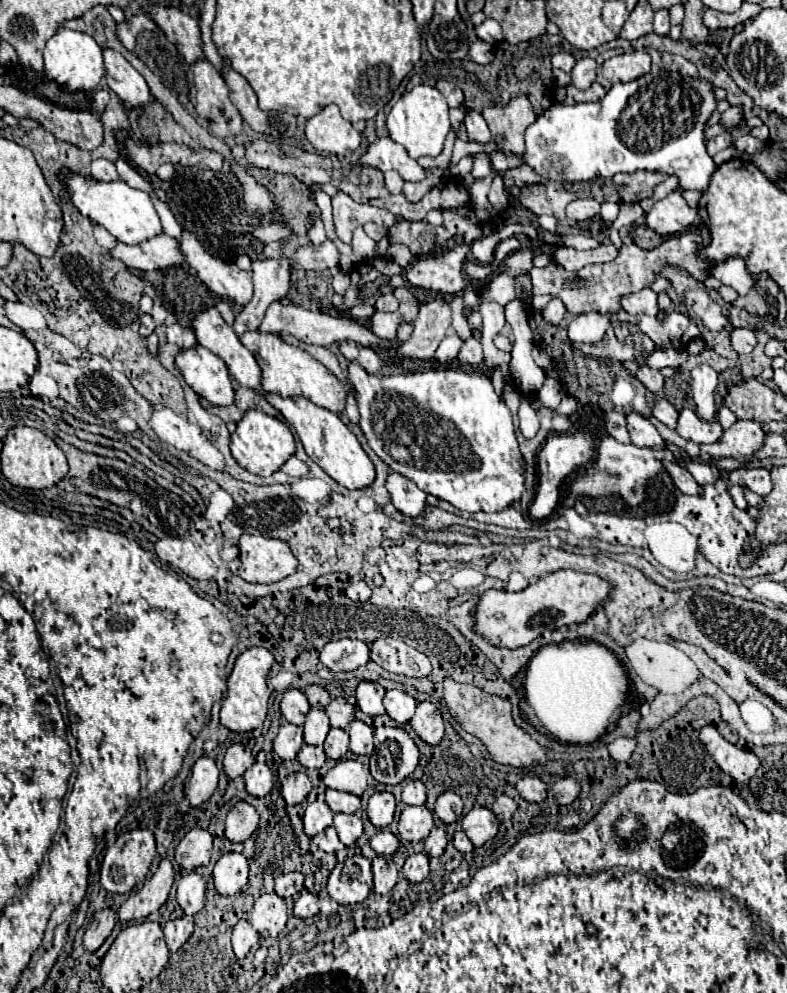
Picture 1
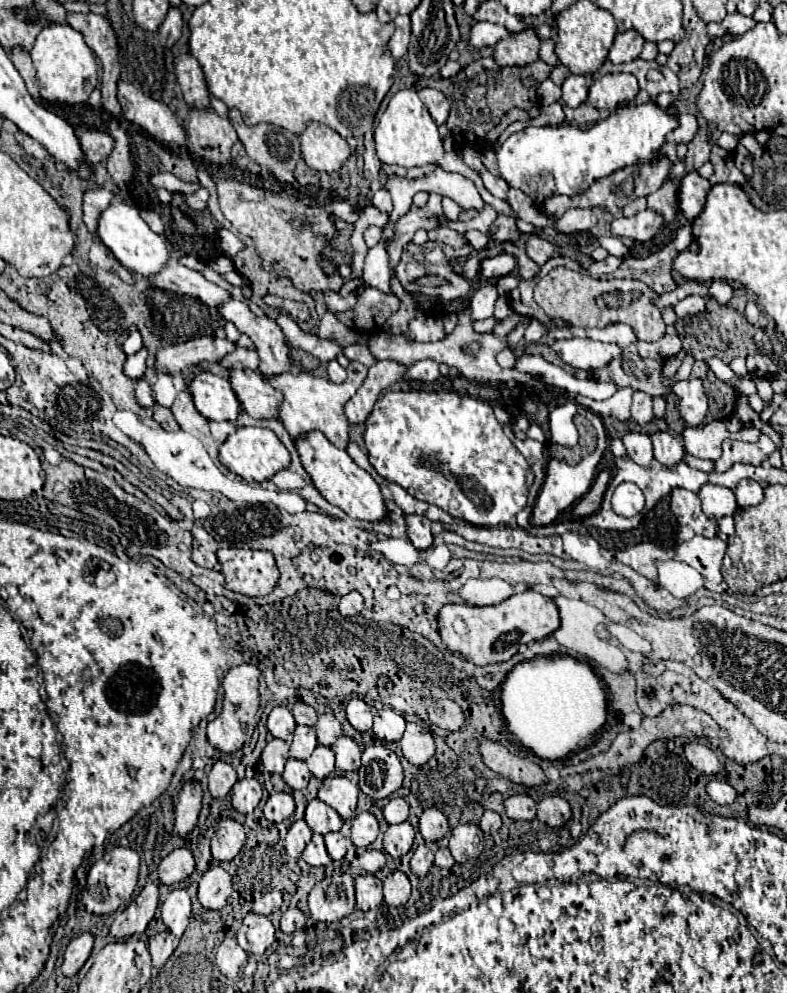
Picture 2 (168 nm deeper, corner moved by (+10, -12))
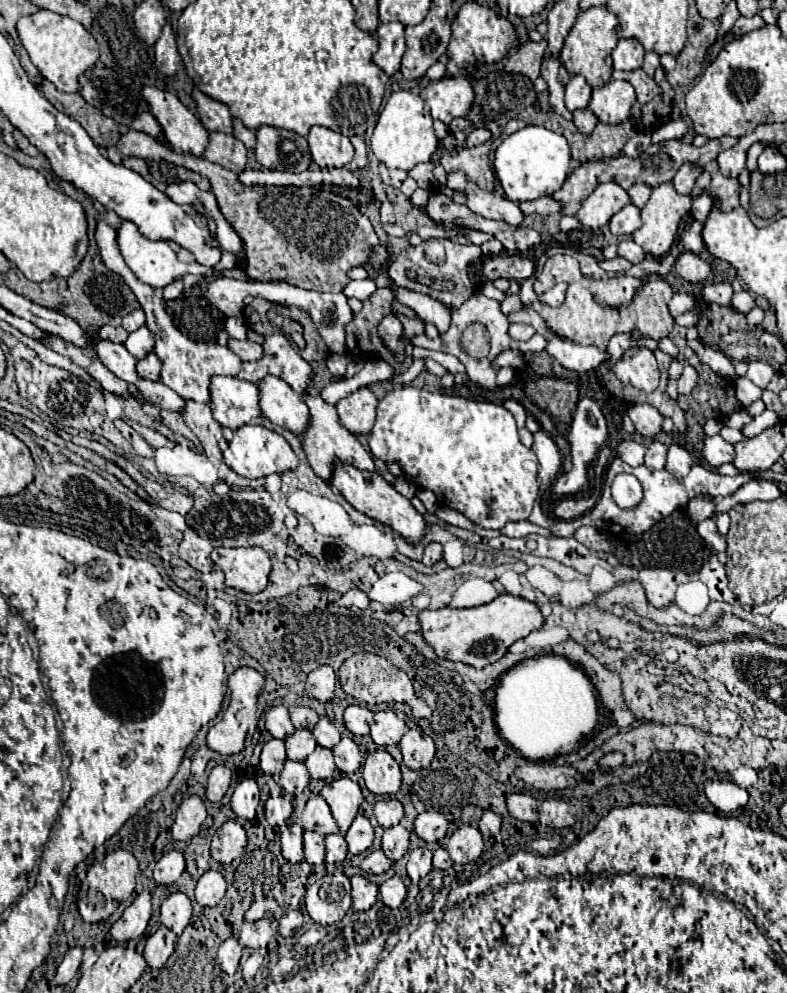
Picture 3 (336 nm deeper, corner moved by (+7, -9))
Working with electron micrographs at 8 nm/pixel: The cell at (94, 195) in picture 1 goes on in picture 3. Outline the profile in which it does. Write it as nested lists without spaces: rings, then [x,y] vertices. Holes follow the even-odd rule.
[[[123,220],[121,226],[119,226],[119,230],[117,230],[117,244],[119,244],[119,250],[121,250],[121,254],[123,254],[125,262],[127,262],[127,266],[133,270],[133,274],[135,274],[141,282],[145,282],[145,284],[149,284],[149,286],[153,286],[153,288],[165,288],[167,284],[173,282],[173,278],[185,276],[185,274],[203,275],[206,278],[227,276],[227,278],[237,278],[237,280],[251,280],[251,278],[245,274],[243,268],[215,271],[213,268],[201,264],[183,264],[183,262],[179,262],[175,250],[169,246],[169,242],[145,238],[145,236],[139,232],[139,228],[137,228],[133,222],[129,222],[129,220]]]

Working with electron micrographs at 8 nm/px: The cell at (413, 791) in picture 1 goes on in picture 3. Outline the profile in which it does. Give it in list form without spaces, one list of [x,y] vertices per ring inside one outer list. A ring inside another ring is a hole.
[[[385,798],[385,800],[379,800],[375,804],[375,820],[379,822],[381,828],[389,828],[389,826],[395,826],[399,824],[403,818],[405,818],[405,810],[403,810],[403,804],[395,798]]]

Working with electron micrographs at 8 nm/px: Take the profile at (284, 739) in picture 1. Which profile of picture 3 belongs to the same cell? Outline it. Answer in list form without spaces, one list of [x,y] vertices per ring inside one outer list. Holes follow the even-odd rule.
[[[269,740],[265,746],[263,746],[263,752],[261,752],[261,764],[259,768],[265,772],[265,774],[271,774],[271,776],[279,776],[279,772],[283,770],[283,764],[285,764],[285,746],[283,746],[283,740]]]

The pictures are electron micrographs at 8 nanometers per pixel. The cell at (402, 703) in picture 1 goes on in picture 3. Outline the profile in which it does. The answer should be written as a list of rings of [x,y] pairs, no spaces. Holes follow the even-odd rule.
[[[393,710],[377,712],[373,718],[371,726],[371,738],[377,746],[389,746],[389,744],[399,744],[401,736],[407,730],[405,720],[401,720]]]

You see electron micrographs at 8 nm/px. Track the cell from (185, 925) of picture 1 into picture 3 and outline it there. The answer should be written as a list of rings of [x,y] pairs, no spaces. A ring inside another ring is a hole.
[[[159,926],[159,930],[147,938],[143,956],[145,956],[147,964],[153,970],[159,970],[167,962],[167,958],[173,952],[175,940],[177,940],[177,936],[169,928],[165,928],[165,926]]]

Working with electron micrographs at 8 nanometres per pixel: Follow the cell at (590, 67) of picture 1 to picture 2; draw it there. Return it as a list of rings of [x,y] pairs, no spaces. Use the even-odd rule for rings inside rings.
[[[570,75],[562,83],[562,103],[570,107],[578,107],[586,101],[588,89],[592,85],[590,75]]]

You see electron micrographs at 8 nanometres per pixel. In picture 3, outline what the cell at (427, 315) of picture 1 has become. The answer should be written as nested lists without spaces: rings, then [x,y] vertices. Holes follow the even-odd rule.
[[[361,386],[359,392],[353,392],[337,402],[341,424],[353,434],[363,434],[373,428],[375,408],[375,394],[369,386]]]

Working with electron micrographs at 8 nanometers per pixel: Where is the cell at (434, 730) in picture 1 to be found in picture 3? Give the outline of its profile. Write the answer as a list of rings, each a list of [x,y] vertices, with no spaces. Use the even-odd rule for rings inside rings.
[[[413,726],[409,728],[401,742],[401,752],[403,752],[403,762],[411,768],[411,770],[421,770],[421,768],[429,768],[433,756],[435,756],[435,744],[433,738],[423,734],[421,728]]]

